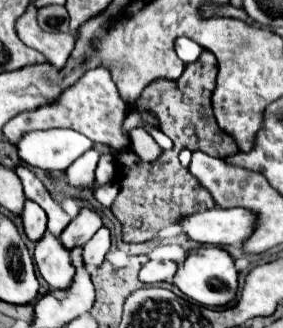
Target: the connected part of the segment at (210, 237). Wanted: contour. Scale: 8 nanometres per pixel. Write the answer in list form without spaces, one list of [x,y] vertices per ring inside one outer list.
[[[213,207],[209,211],[189,215],[181,221],[185,233],[193,241],[217,247],[243,243],[243,239],[251,237],[255,223],[255,213],[247,211],[245,207]]]

